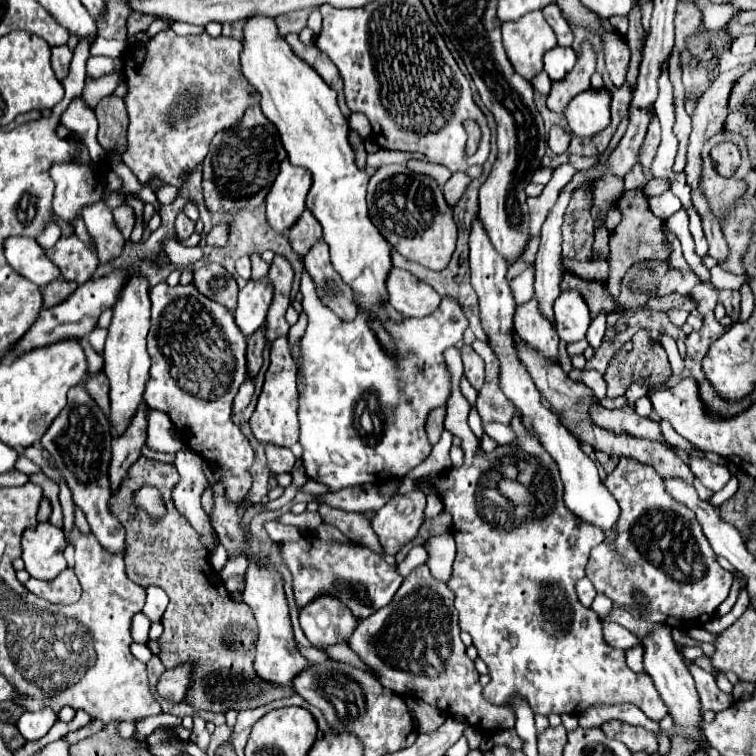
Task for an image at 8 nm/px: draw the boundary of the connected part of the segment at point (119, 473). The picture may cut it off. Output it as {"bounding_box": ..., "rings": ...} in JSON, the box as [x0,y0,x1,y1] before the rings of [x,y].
{"bounding_box":[109,410,147,494],"rings":[[[139,410],[139,414],[131,420],[131,428],[127,428],[127,434],[123,434],[123,438],[113,440],[113,456],[109,464],[111,494],[119,488],[131,464],[135,464],[137,458],[141,456],[141,446],[145,444],[145,440],[147,440],[147,414],[145,410]]]}

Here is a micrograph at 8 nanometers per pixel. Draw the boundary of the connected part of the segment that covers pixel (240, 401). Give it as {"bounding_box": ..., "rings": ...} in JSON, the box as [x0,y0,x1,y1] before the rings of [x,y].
{"bounding_box":[233,380,253,414],"rings":[[[245,380],[245,382],[241,384],[235,400],[233,400],[233,414],[243,412],[243,410],[249,406],[251,396],[253,396],[253,382],[251,382],[251,380]]]}

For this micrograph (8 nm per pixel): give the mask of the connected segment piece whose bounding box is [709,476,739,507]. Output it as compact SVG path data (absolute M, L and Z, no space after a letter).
M733 476L723 489L716 492L712 496L711 500L709 500L709 503L712 506L719 507L721 504L723 504L723 502L725 502L726 500L731 498L731 496L733 496L733 494L735 494L735 492L737 492L737 490L739 488L738 483L739 482L738 482L737 477Z

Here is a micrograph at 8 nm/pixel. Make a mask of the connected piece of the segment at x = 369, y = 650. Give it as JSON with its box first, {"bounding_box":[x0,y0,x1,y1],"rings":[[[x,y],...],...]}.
{"bounding_box":[347,564,515,730],"rings":[[[421,564],[403,580],[385,608],[357,622],[347,644],[377,676],[383,688],[395,694],[415,696],[449,716],[461,714],[475,728],[481,726],[483,718],[485,730],[513,728],[515,712],[487,702],[481,694],[479,672],[475,662],[465,654],[465,644],[459,638],[453,600],[455,594],[447,584],[433,578],[427,564]]]}

